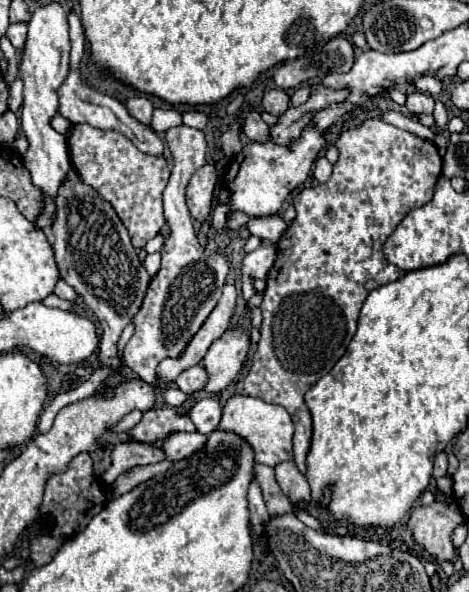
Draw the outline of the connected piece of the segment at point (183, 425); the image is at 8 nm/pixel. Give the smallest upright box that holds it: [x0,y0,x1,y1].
[129,406,195,444]

